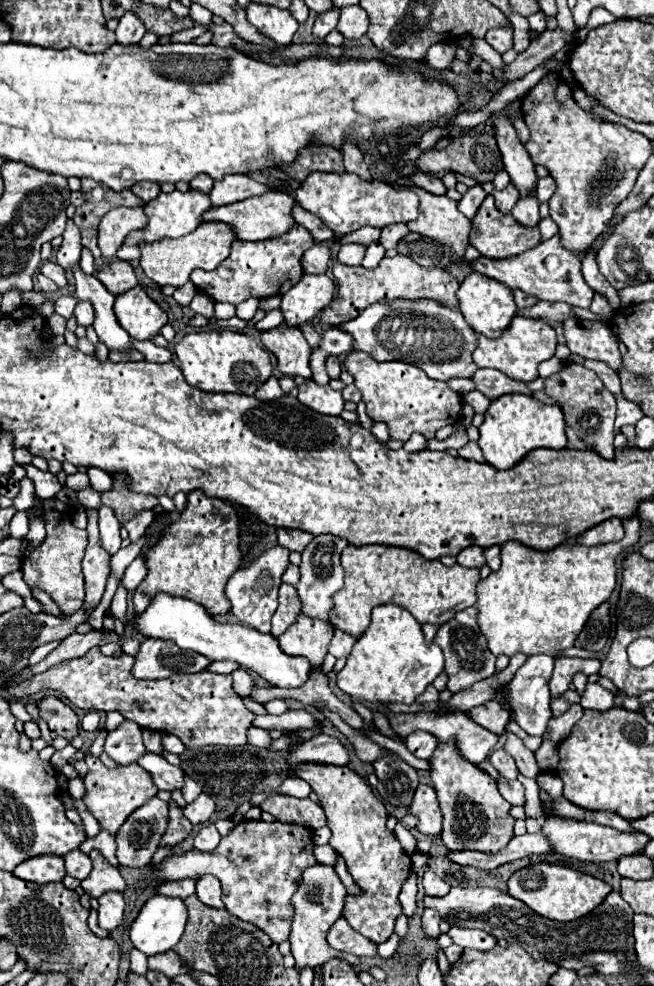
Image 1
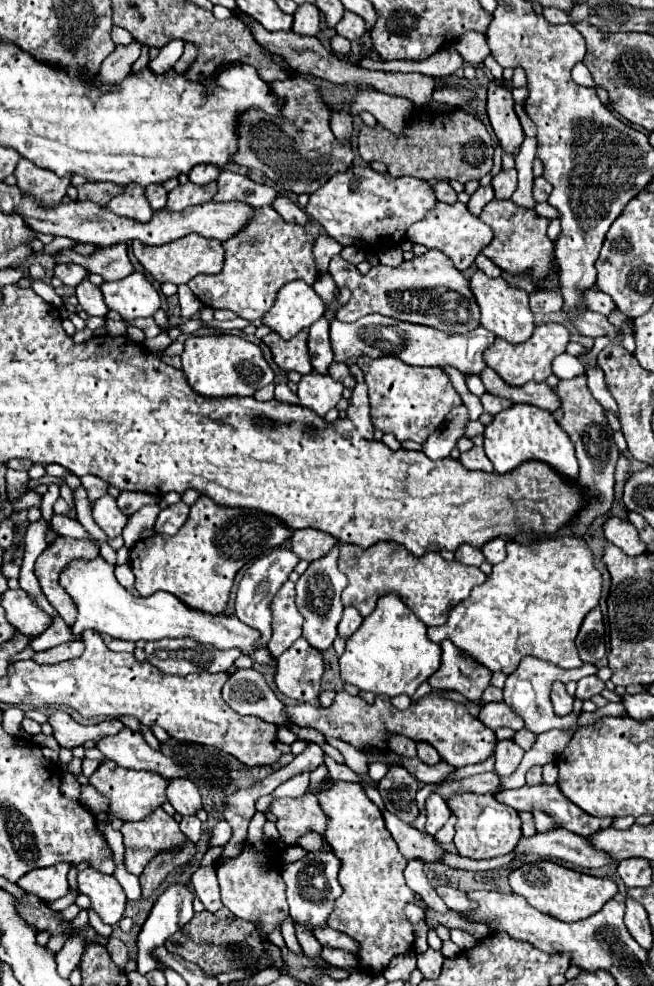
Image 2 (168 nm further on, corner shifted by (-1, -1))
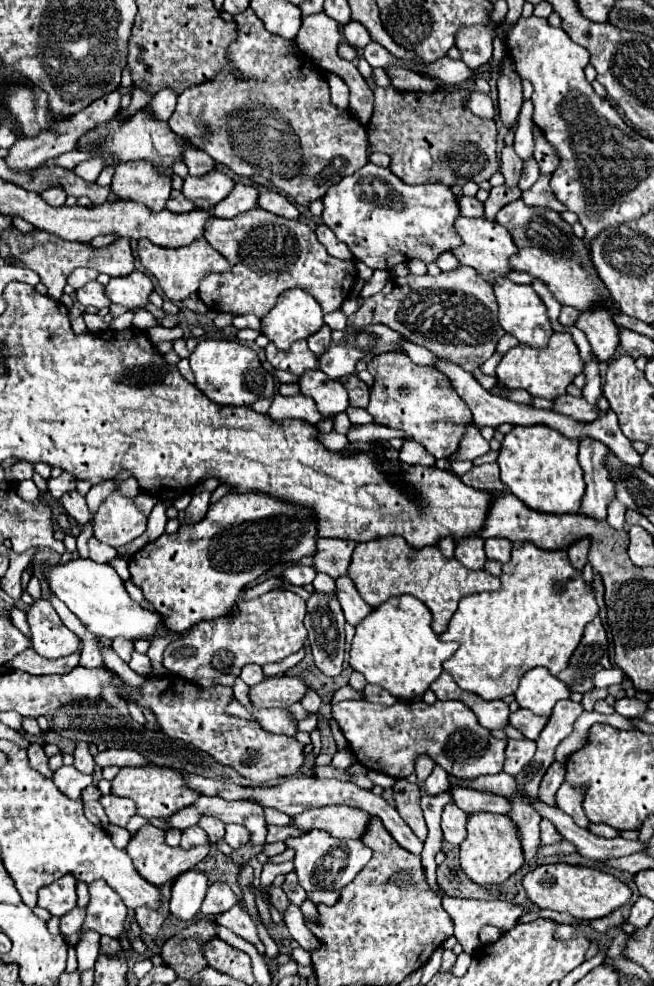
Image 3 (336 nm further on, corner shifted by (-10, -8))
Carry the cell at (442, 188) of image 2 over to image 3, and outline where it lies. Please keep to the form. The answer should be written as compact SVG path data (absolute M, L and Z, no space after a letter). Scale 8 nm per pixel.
M458 197L458 207L464 217L482 217L484 213L484 205L476 201L476 197Z

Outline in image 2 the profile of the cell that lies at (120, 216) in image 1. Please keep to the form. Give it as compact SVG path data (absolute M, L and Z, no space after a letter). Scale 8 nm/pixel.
M135 182L127 184L123 194L111 198L107 208L113 210L115 214L135 218L137 222L147 222L151 218L151 214L153 214L153 208L149 206L149 202L145 198L145 188L135 184Z

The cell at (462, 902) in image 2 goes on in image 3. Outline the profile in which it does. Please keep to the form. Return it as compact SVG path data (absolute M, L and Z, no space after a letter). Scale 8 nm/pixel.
M444 897L444 909L450 913L456 925L454 935L466 953L472 953L478 947L478 931L484 925L508 931L516 925L516 919L524 915L518 905L508 901L476 901L458 897Z

